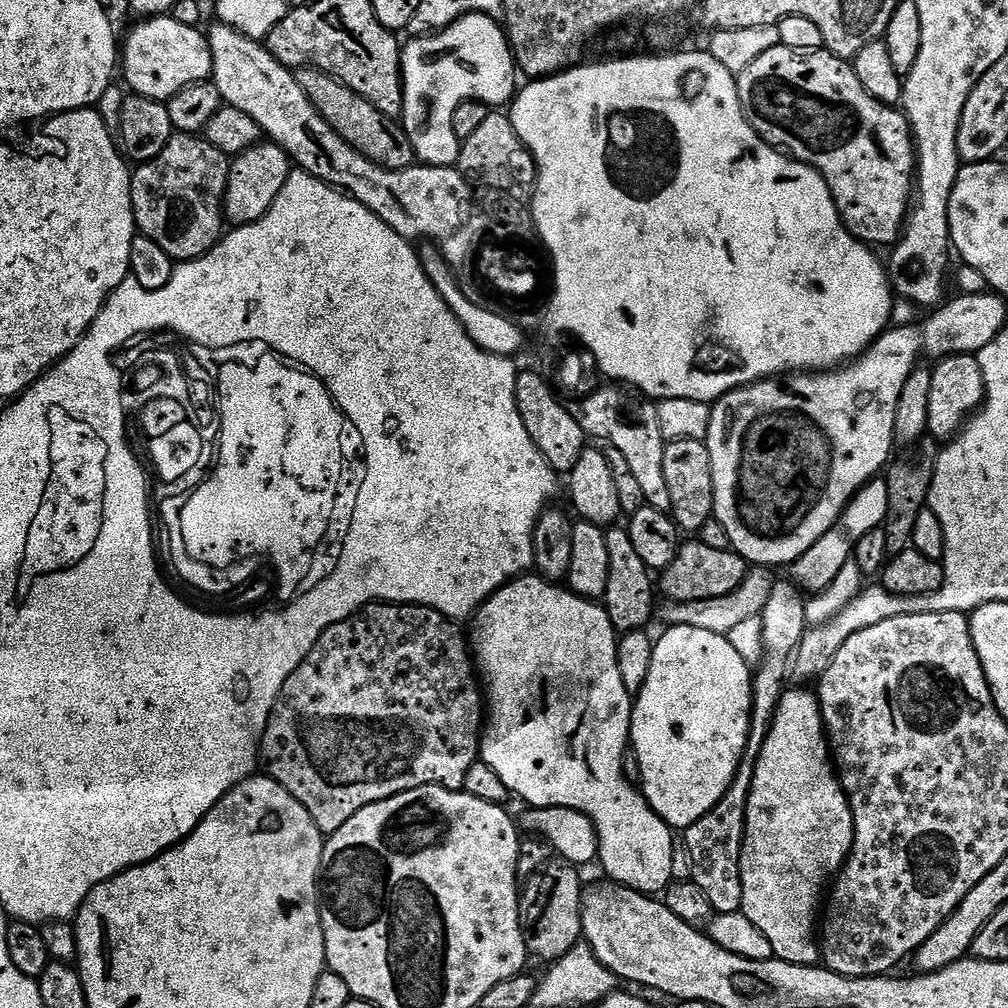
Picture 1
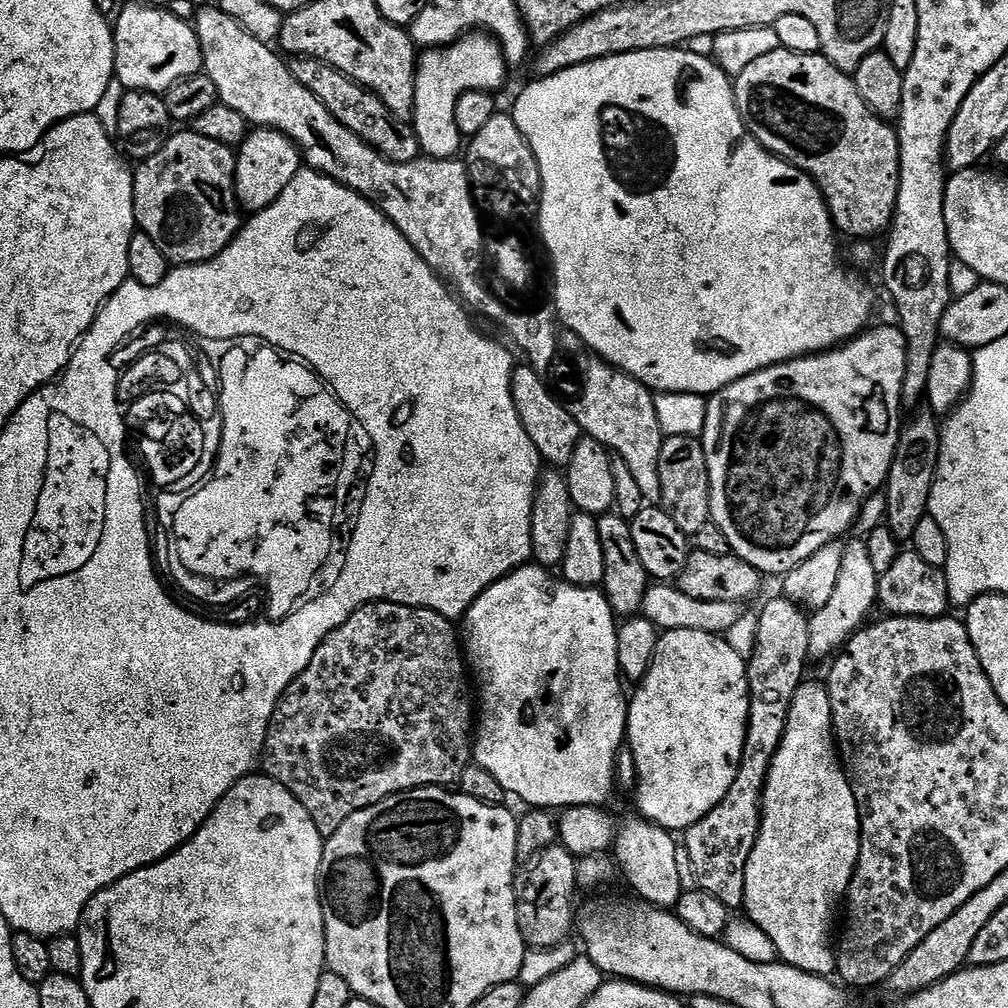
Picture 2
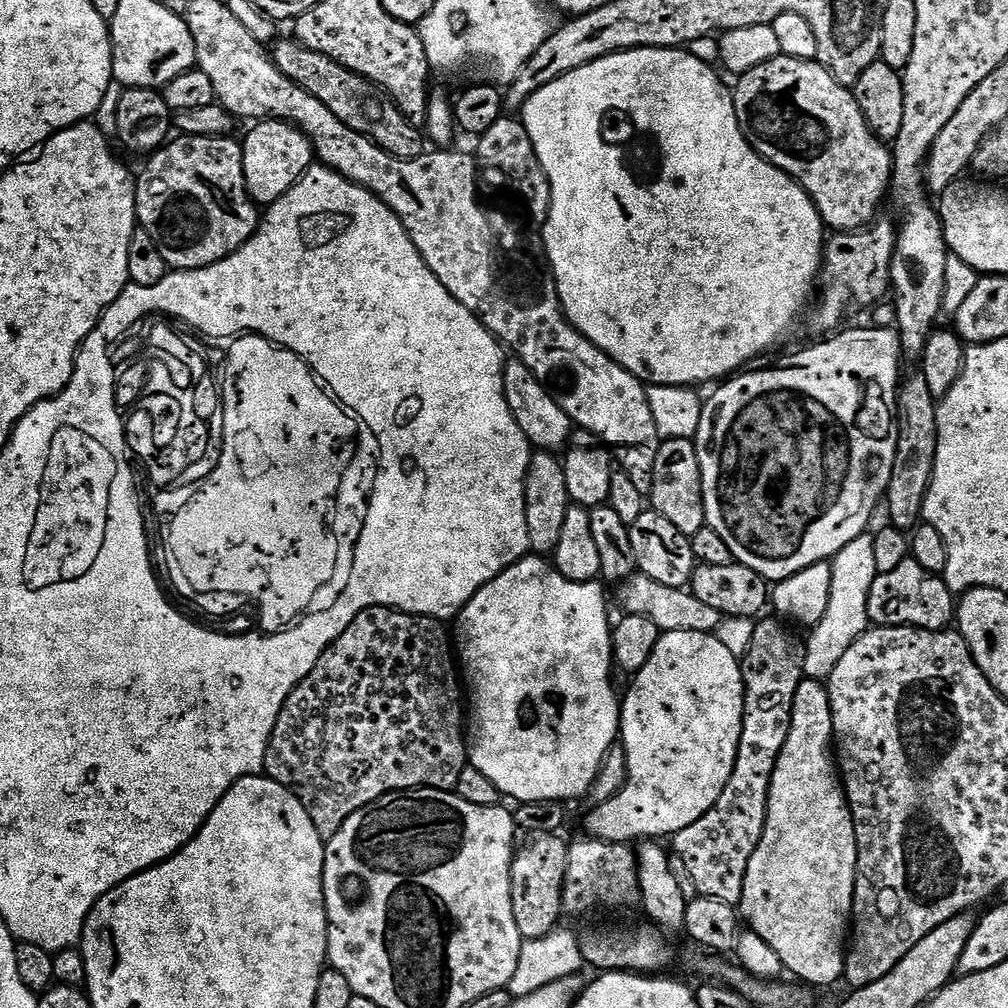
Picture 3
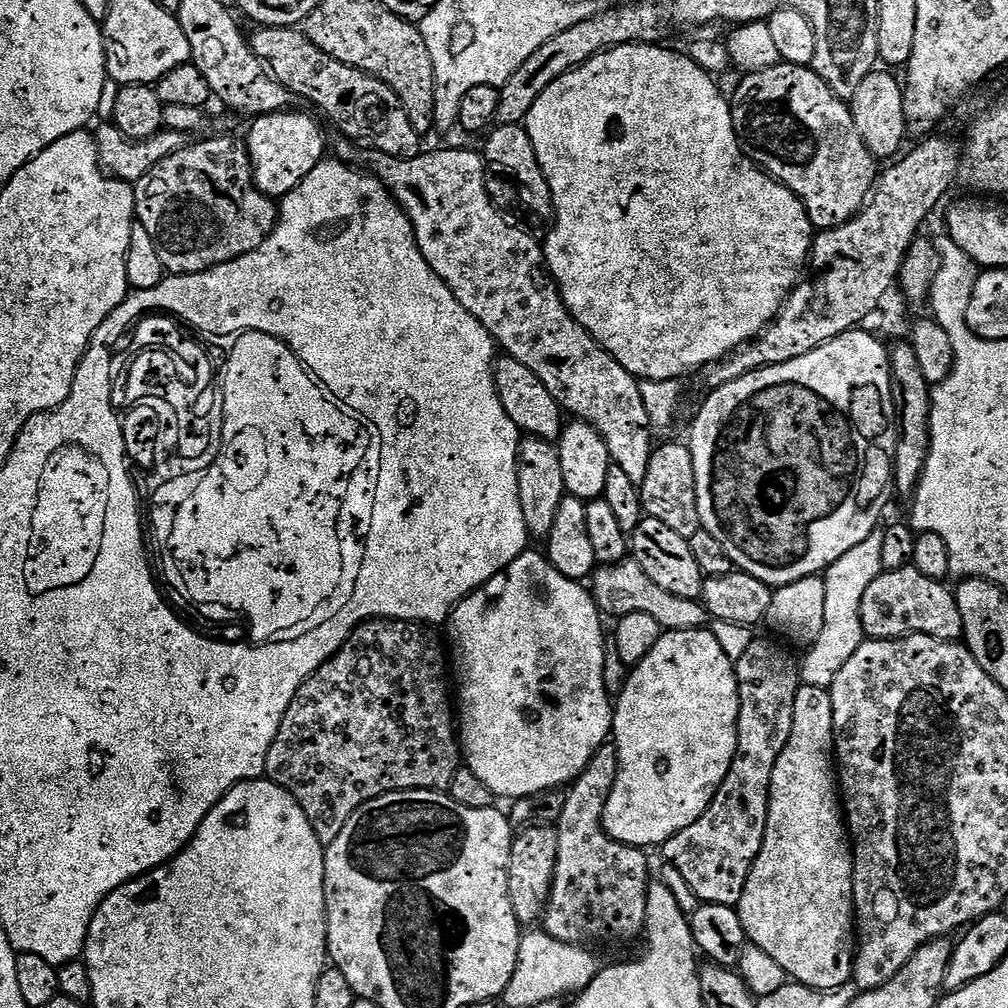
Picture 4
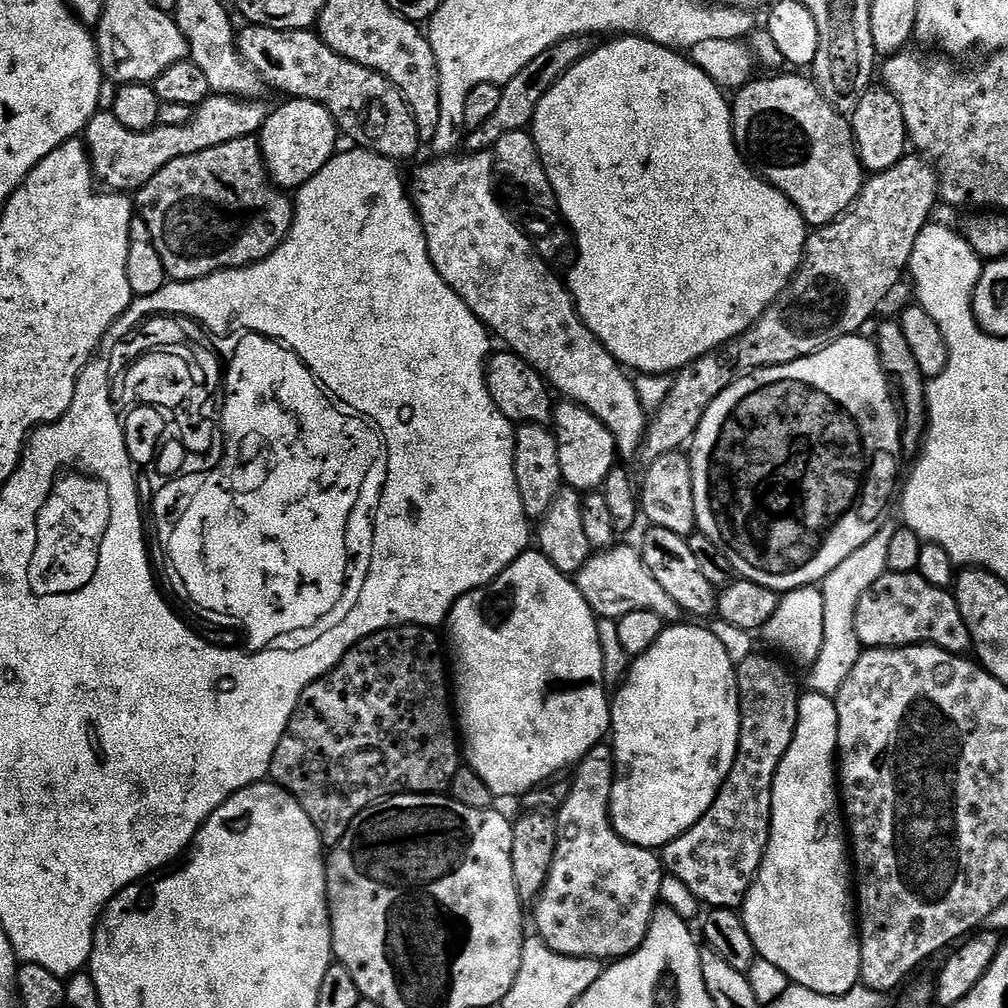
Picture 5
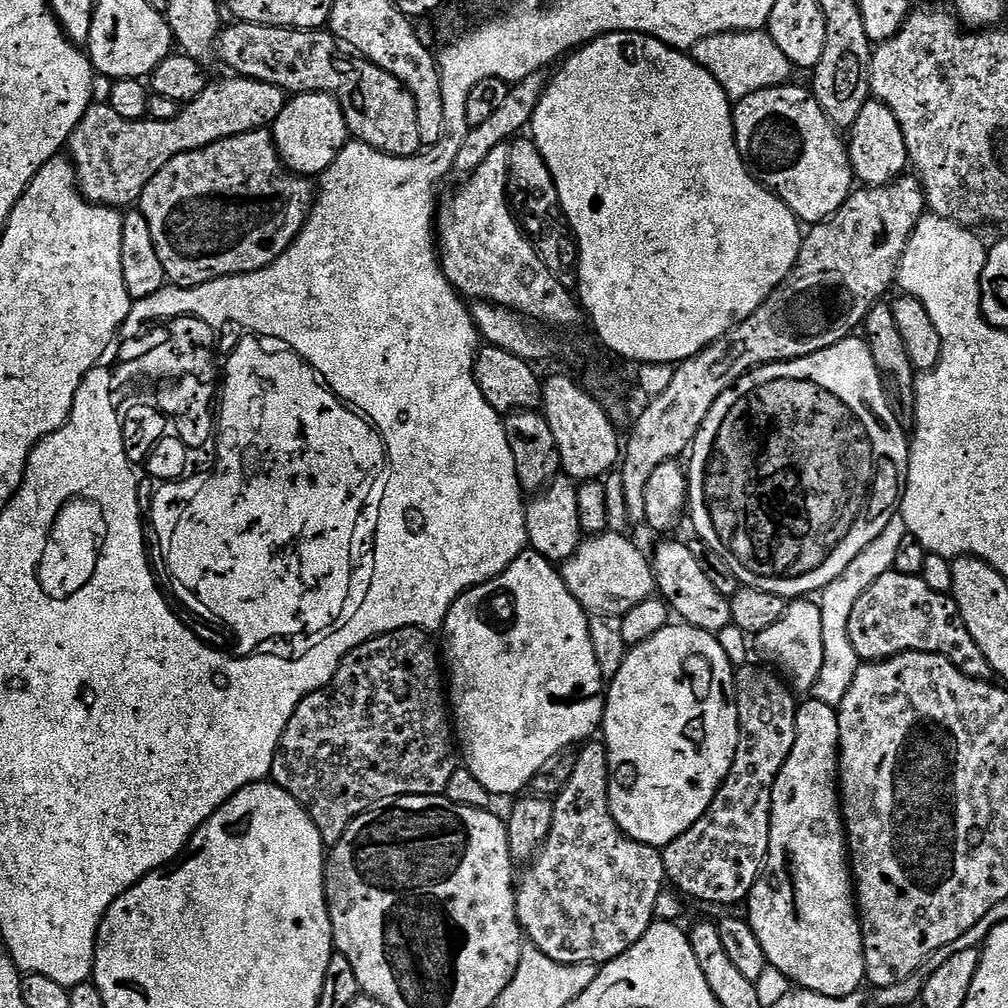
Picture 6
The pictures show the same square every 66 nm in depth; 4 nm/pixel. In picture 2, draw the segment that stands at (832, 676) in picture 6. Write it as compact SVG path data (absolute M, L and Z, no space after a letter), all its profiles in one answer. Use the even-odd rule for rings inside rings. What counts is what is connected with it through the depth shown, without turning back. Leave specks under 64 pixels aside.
M856 539L858 540L847 541L844 544L842 570L838 573L838 586L834 586L834 595L830 598L830 602L826 602L826 606L817 608L811 613L808 621L809 657L828 655L831 657L833 653L848 643L849 638L860 631L862 625L869 619L869 617L867 618L868 611L872 607L874 609L877 607L876 591L880 582L874 566L870 563L870 554L866 551L864 540Z

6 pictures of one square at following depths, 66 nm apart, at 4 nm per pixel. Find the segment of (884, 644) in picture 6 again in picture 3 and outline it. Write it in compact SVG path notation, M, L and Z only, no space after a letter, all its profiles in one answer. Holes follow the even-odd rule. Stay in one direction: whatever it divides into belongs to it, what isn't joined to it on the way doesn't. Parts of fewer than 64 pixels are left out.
M909 558L890 570L890 574L877 575L874 586L870 586L868 618L877 628L925 628L942 632L953 623L957 607L957 597L946 586L943 575L918 566L916 560Z

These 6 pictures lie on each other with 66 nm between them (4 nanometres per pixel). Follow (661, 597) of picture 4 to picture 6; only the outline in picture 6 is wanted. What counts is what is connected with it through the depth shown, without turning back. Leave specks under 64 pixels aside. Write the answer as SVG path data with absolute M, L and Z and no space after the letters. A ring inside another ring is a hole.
M609 531L600 536L589 536L562 565L562 575L570 594L574 594L585 612L593 617L625 616L634 610L634 606L638 606L638 602L646 602L657 595L651 559L628 538L627 535Z

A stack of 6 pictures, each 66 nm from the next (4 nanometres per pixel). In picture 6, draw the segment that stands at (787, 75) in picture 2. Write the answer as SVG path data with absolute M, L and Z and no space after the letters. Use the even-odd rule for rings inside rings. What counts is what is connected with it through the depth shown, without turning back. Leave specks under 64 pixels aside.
M789 82L776 88L763 88L735 101L732 125L736 128L736 145L740 157L752 177L762 187L770 189L779 200L786 202L786 206L796 215L801 225L822 223L843 208L852 195L854 177L845 137L841 129L830 122L830 118L807 87L799 88L796 82Z

